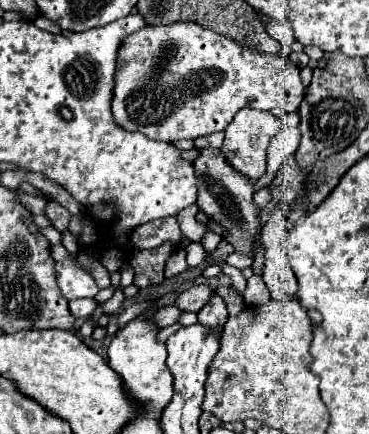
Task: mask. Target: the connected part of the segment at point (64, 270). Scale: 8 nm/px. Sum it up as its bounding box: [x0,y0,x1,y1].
[55,258,97,300]

